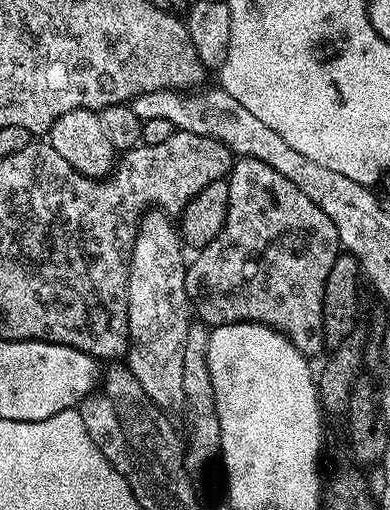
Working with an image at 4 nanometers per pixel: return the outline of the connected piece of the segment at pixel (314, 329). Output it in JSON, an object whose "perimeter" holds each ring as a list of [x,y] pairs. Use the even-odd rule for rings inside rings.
{"perimeter":[[[247,156],[233,161],[228,177],[228,202],[230,203],[228,214],[220,234],[216,234],[216,238],[212,242],[208,242],[208,246],[195,255],[198,256],[195,260],[189,261],[186,270],[186,289],[193,315],[207,326],[263,324],[276,330],[281,336],[286,336],[288,342],[292,346],[296,346],[296,350],[300,350],[300,354],[304,354],[307,358],[315,358],[314,356],[320,355],[326,348],[326,339],[324,338],[324,282],[328,282],[328,274],[332,271],[332,262],[336,262],[336,258],[340,254],[338,231],[336,226],[332,226],[332,218],[328,218],[328,214],[324,214],[324,210],[320,210],[320,206],[316,206],[316,202],[312,202],[312,198],[308,198],[308,194],[301,192],[297,186],[292,186],[292,182],[288,182],[288,178],[284,178],[284,174],[276,174],[276,170],[272,170],[272,166],[264,166],[264,162]]]}

